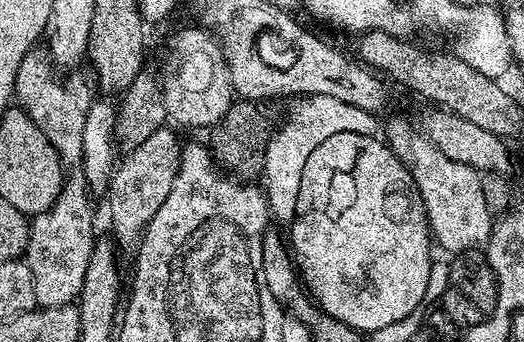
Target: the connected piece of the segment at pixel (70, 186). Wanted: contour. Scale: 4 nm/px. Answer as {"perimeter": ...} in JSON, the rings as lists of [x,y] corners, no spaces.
{"perimeter":[[[76,174],[61,183],[58,198],[50,210],[31,217],[26,263],[34,278],[34,298],[40,308],[66,306],[79,297],[86,266],[90,266],[90,254],[98,239],[98,233],[92,229],[92,208],[88,199],[90,193],[83,175]]]}

